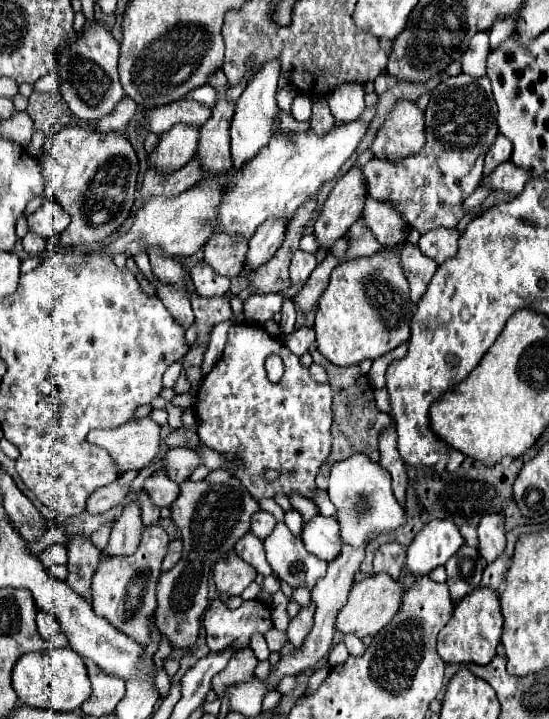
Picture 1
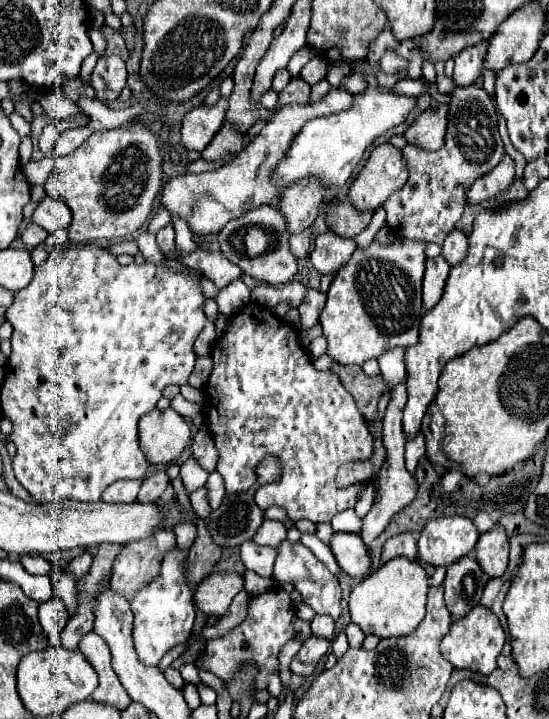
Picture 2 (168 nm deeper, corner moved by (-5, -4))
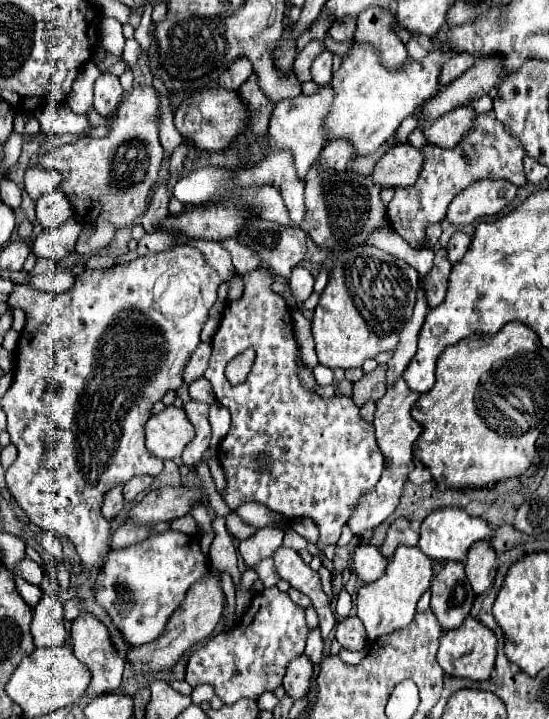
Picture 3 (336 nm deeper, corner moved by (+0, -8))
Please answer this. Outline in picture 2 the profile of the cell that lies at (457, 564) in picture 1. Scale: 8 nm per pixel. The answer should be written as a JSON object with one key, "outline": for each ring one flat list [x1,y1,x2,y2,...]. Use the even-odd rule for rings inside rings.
{"outline":[[463,557,455,561,451,567,447,567,443,587,445,587,445,603,453,619,465,617,475,605,479,605,487,581,489,577,471,557]]}

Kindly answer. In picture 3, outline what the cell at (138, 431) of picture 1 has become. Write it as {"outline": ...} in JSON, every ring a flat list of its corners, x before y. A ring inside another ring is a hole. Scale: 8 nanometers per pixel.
{"outline":[[174,405,152,415,146,423,146,445,160,459,180,457,184,447,194,439,196,431,184,409]]}

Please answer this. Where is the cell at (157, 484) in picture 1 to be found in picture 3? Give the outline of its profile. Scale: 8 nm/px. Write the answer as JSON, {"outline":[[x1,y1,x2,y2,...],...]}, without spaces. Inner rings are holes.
{"outline":[[136,475,136,477,132,477,132,479,126,481,124,487,122,487,124,499,126,499,126,501,132,501,138,493,142,493,144,489,148,489,150,483,152,483,152,477,150,477,150,475]]}

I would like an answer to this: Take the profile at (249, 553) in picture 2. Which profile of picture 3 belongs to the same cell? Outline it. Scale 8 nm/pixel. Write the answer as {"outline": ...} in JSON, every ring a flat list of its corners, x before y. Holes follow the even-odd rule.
{"outline":[[264,559,260,561,260,565,256,565,256,571,260,575,260,581,264,583,264,587,276,587,276,583,280,581,276,569,274,569,274,561,272,559]]}

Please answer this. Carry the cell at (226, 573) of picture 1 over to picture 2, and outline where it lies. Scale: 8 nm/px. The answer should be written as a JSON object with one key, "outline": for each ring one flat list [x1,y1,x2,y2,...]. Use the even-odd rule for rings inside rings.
{"outline":[[223,571,207,577,195,593,195,601,199,609,209,615,225,615,227,607,231,605,233,597,243,589,243,575,237,571]]}

